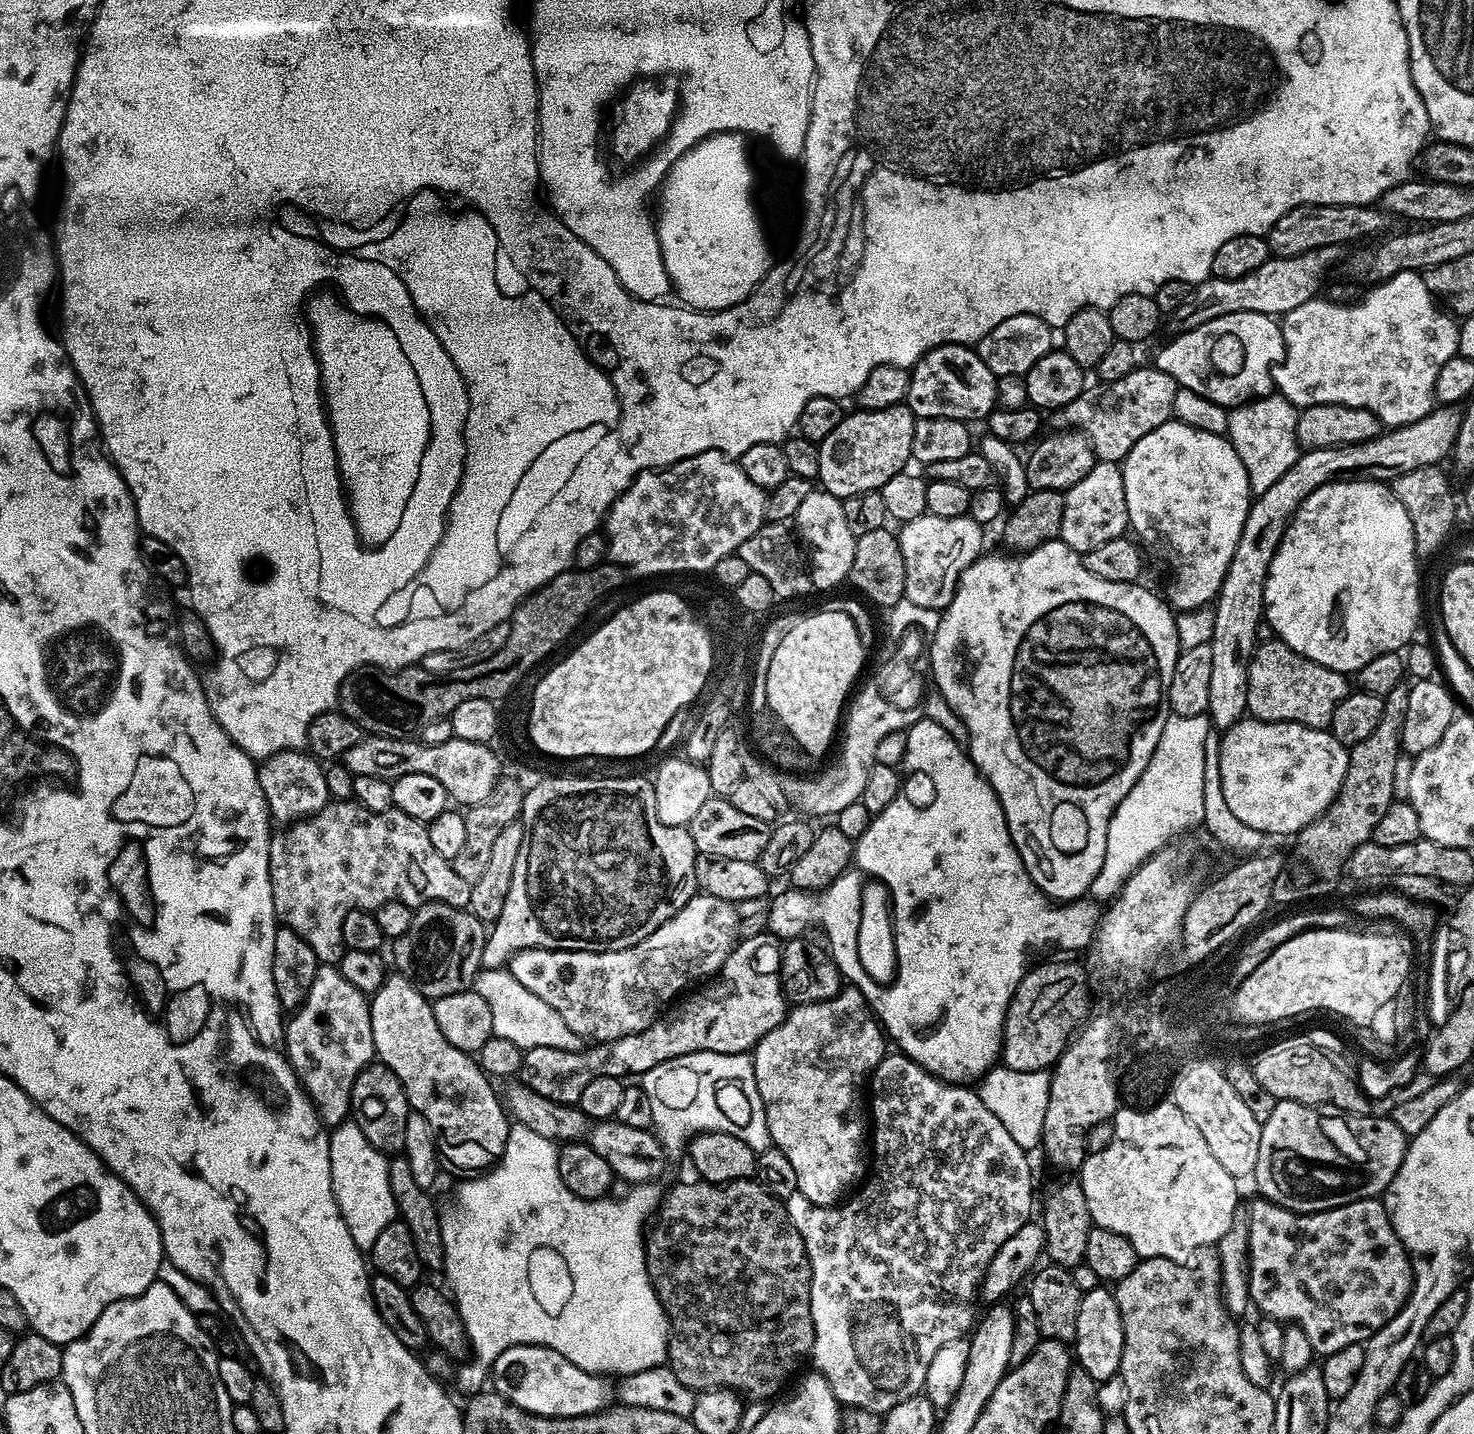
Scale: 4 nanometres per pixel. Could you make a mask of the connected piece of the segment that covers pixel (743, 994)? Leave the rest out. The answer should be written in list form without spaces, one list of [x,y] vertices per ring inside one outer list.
[[[769,931],[762,932],[754,938],[741,939],[730,954],[730,958],[720,967],[718,978],[689,991],[683,999],[673,1003],[663,1013],[662,1018],[657,1018],[646,1030],[642,1030],[638,1034],[623,1036],[611,1042],[600,1042],[589,1047],[592,1048],[590,1050],[588,1048],[578,1052],[529,1048],[522,1056],[523,1079],[529,1088],[554,1102],[579,1105],[582,1090],[586,1090],[586,1086],[590,1082],[594,1082],[594,1078],[599,1076],[628,1078],[628,1075],[632,1075],[632,1078],[636,1078],[643,1073],[654,1070],[654,1066],[662,1066],[662,1062],[670,1062],[670,1058],[678,1058],[695,1052],[751,1053],[759,1040],[779,1026],[786,1015],[786,1007],[784,1008],[786,997],[784,988],[780,984],[781,949],[781,941]]]

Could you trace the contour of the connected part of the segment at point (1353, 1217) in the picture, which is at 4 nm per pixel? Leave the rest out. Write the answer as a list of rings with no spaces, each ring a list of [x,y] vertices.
[[[1256,1198],[1248,1208],[1248,1221],[1250,1222],[1250,1250],[1248,1251],[1248,1273],[1250,1274],[1250,1294],[1252,1304],[1269,1320],[1278,1320],[1285,1326],[1301,1328],[1310,1338],[1310,1346],[1317,1357],[1323,1358],[1334,1354],[1334,1350],[1342,1350],[1342,1346],[1351,1344],[1364,1344],[1382,1326],[1394,1318],[1402,1310],[1402,1306],[1408,1300],[1412,1292],[1412,1263],[1408,1257],[1408,1251],[1402,1246],[1398,1234],[1388,1217],[1388,1211],[1379,1199],[1359,1200],[1350,1202],[1346,1206],[1331,1208],[1325,1212],[1291,1212],[1277,1204],[1271,1204],[1269,1200]]]

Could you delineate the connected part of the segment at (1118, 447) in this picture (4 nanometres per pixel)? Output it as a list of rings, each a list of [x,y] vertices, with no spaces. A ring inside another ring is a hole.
[[[1155,366],[1135,368],[1126,378],[1109,380],[1107,383],[1085,387],[1074,402],[1055,409],[1055,427],[1060,430],[1075,430],[1086,434],[1096,452],[1097,461],[1122,462],[1134,450],[1134,442],[1146,438],[1150,430],[1158,430],[1167,420],[1173,419],[1174,394],[1178,385],[1170,374]]]

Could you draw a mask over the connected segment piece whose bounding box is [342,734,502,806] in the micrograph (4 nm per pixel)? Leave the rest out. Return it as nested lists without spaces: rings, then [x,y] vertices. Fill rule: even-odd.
[[[365,735],[342,758],[342,763],[354,776],[367,774],[370,778],[394,781],[406,774],[430,774],[446,786],[449,797],[460,806],[471,806],[486,802],[495,790],[496,783],[502,779],[500,760],[494,747],[482,742],[468,742],[455,738],[437,745],[424,744],[419,738],[399,736]]]

